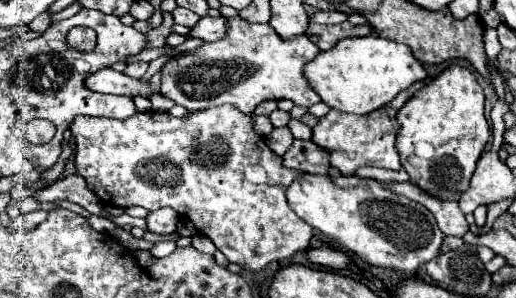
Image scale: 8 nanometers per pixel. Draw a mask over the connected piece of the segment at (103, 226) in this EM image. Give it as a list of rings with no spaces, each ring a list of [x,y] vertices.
[[[94,214],[88,216],[88,224],[94,230],[106,234],[111,234],[116,229],[116,225],[113,222],[100,216],[94,216]]]

